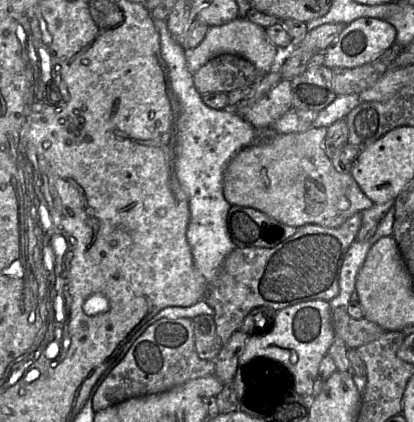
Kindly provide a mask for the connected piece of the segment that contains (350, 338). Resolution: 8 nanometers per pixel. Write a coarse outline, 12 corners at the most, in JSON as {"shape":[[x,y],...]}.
{"shape":[[346,307],[333,309],[335,335],[357,349],[385,332],[366,318]]}

